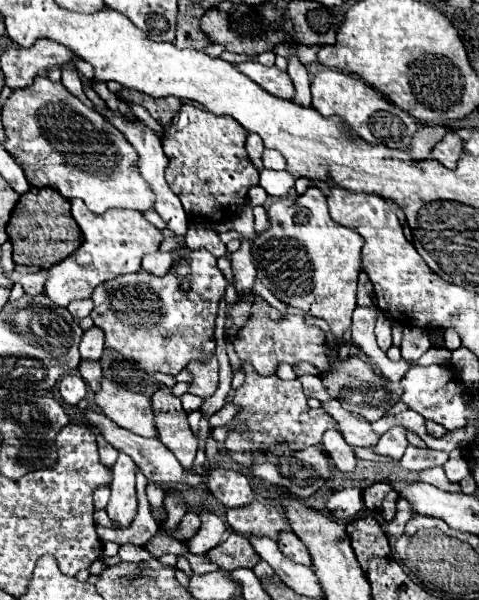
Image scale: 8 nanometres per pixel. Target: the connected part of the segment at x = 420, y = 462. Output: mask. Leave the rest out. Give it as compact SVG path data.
M407 447L405 455L401 459L401 467L405 471L423 471L423 469L431 469L431 467L441 467L447 461L447 457L449 455L445 451Z

